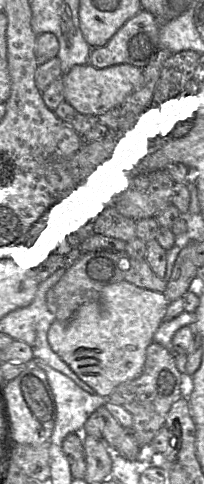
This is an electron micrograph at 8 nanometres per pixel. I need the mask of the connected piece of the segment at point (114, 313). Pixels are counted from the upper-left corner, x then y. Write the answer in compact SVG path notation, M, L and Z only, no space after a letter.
M120 281L103 288L97 301L81 305L69 320L55 319L47 339L52 350L82 381L96 394L108 398L118 385L142 373L147 347L169 303L163 292Z

